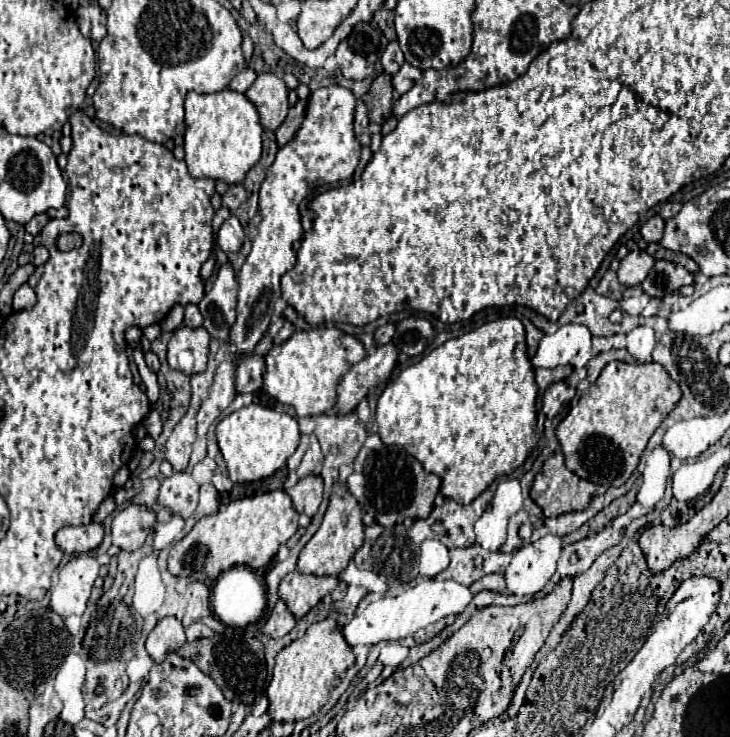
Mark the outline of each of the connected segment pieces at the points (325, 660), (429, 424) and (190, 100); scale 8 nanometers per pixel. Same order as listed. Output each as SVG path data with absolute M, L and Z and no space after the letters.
M332 617L310 625L302 639L292 641L276 657L274 675L266 689L270 701L268 713L272 721L300 721L318 713L330 697L330 689L334 687L332 683L338 683L340 675L350 665L354 665L354 661L356 657L346 639L342 637L340 625Z
M516 317L496 319L492 323L484 323L480 329L474 329L470 333L464 333L462 337L456 337L456 339L450 339L450 341L442 343L432 353L428 353L424 359L420 359L418 363L404 369L392 383L388 383L388 387L384 389L384 393L378 399L378 407L376 407L378 435L382 437L382 441L386 445L398 445L398 447L406 449L410 455L414 455L422 463L426 473L434 473L434 475L442 477L440 491L444 493L444 497L454 499L462 505L468 505L496 477L510 475L514 469L518 469L526 461L526 457L532 453L532 449L536 447L536 443L538 443L538 439L534 435L534 429L536 429L536 397L538 397L538 389L536 389L536 381L534 381L534 367L530 365L530 357L526 353L526 329L524 329L522 321L516 319Z
M230 89L212 95L188 93L186 101L186 133L184 151L186 165L192 177L220 179L228 185L238 185L244 181L246 173L262 157L262 131L260 115L256 107L242 95Z

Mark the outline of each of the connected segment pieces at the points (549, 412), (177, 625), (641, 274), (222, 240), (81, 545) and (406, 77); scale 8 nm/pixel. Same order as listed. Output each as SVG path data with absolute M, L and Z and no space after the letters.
M565 381L551 385L543 395L541 412L549 419L554 418L575 396L576 389Z
M164 617L148 635L146 651L156 663L162 663L168 653L178 651L184 643L186 643L184 625L176 617Z
M636 249L636 251L630 251L622 261L620 261L620 267L618 267L618 281L626 287L632 287L632 285L640 285L648 271L654 267L654 257L650 257L646 251L642 249Z
M230 215L230 219L224 221L224 225L220 227L218 231L218 239L216 239L216 245L224 251L224 253L236 253L240 247L242 247L242 241L244 241L244 229L240 225L240 221Z
M102 523L62 527L56 533L56 545L64 553L88 553L102 543L102 537L104 537Z
M404 63L404 65L400 67L400 71L392 77L392 85L394 85L394 89L402 95L402 93L410 91L412 85L414 85L420 77L422 77L422 71L420 71L418 67L412 67L410 63Z

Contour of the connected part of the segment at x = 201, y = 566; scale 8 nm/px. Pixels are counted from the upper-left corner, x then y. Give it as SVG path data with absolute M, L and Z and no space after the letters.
M284 489L236 499L216 515L208 515L196 521L192 531L172 547L168 555L168 569L174 575L198 581L216 579L222 571L240 563L252 569L260 569L274 559L278 549L296 531L298 511L292 507L290 495Z

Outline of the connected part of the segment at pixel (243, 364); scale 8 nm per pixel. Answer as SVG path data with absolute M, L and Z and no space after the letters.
M248 355L238 361L236 369L236 391L238 393L254 393L262 387L262 375L264 375L264 357L262 355Z

